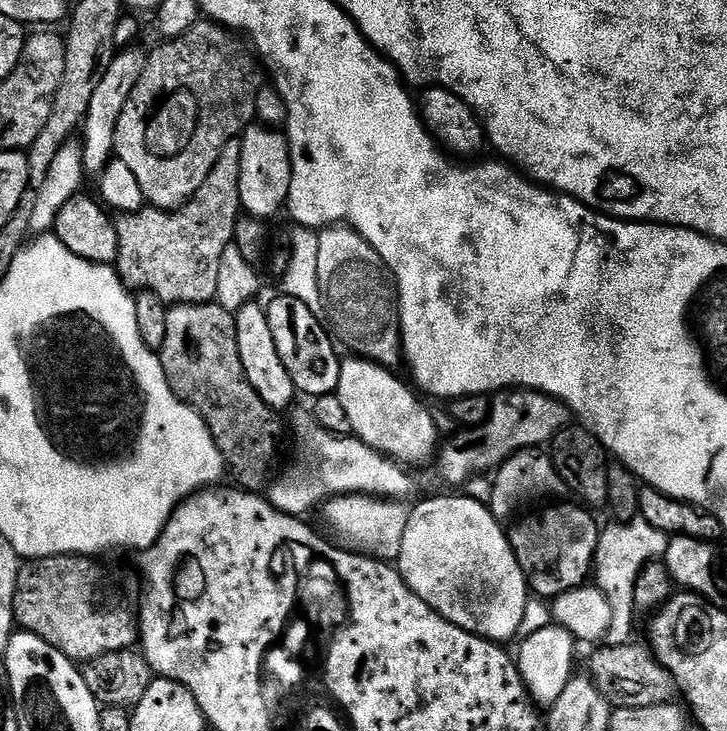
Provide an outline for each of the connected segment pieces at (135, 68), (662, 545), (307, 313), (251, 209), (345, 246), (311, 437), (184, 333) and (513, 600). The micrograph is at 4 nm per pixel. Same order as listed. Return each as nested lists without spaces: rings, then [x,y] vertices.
[[[133,46],[117,51],[106,74],[102,74],[102,82],[98,82],[98,87],[94,89],[94,98],[90,98],[90,110],[82,125],[85,173],[103,173],[108,161],[113,159],[116,146],[116,127],[118,118],[122,114],[122,106],[126,106],[126,98],[130,98],[134,86],[138,86],[138,78],[142,78],[142,70],[147,64],[146,52],[143,52],[140,46]]]
[[[639,518],[612,522],[609,528],[601,531],[594,561],[594,584],[606,594],[606,602],[610,602],[610,630],[606,637],[609,645],[627,644],[633,639],[632,627],[638,619],[634,606],[634,586],[638,582],[638,574],[646,565],[663,558],[669,539],[668,533]]]
[[[279,299],[267,301],[266,304],[270,334],[274,334],[274,346],[278,346],[282,366],[290,370],[290,378],[294,382],[297,393],[304,395],[305,392],[309,398],[333,395],[338,386],[342,356],[336,353],[337,345],[329,329],[322,323],[317,313],[310,311],[306,302]]]
[[[249,126],[244,129],[240,140],[240,206],[249,217],[261,222],[267,216],[276,216],[288,203],[290,178],[292,177],[292,159],[285,133],[268,126]]]
[[[329,226],[319,233],[319,238],[318,290],[327,327],[341,345],[344,343],[352,351],[349,353],[386,369],[395,369],[395,364],[402,360],[400,298],[396,291],[396,277],[354,229]]]
[[[307,411],[293,418],[292,436],[296,439],[296,449],[292,452],[288,476],[277,480],[275,477],[266,492],[268,503],[273,504],[277,512],[304,518],[315,504],[323,505],[333,496],[359,494],[403,501],[408,498],[404,496],[412,492],[412,476],[408,473],[411,471],[405,465],[375,452],[355,435],[335,436],[333,432],[322,430]]]
[[[215,302],[171,305],[166,314],[166,342],[162,342],[158,355],[173,394],[182,403],[189,404],[206,422],[218,446],[218,454],[224,459],[225,469],[237,480],[233,481],[241,489],[259,493],[269,483],[268,471],[276,460],[276,443],[280,440],[280,420],[276,417],[279,415],[273,408],[266,406],[266,402],[258,398],[258,390],[250,386],[250,378],[246,378],[246,370],[242,370],[242,358],[238,358],[235,315]]]
[[[432,496],[409,511],[398,561],[398,571],[410,591],[430,605],[433,612],[454,626],[493,642],[517,639],[516,631],[524,624],[530,597],[528,580],[522,574],[522,566],[518,566],[504,527],[485,501],[483,504],[472,496]]]

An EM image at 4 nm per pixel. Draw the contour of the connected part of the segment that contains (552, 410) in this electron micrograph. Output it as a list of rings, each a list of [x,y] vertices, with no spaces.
[[[530,388],[501,390],[491,397],[484,424],[478,428],[457,431],[457,436],[435,453],[436,472],[448,484],[464,484],[479,472],[491,473],[499,468],[515,452],[536,450],[547,445],[569,424],[570,413],[561,400]]]

